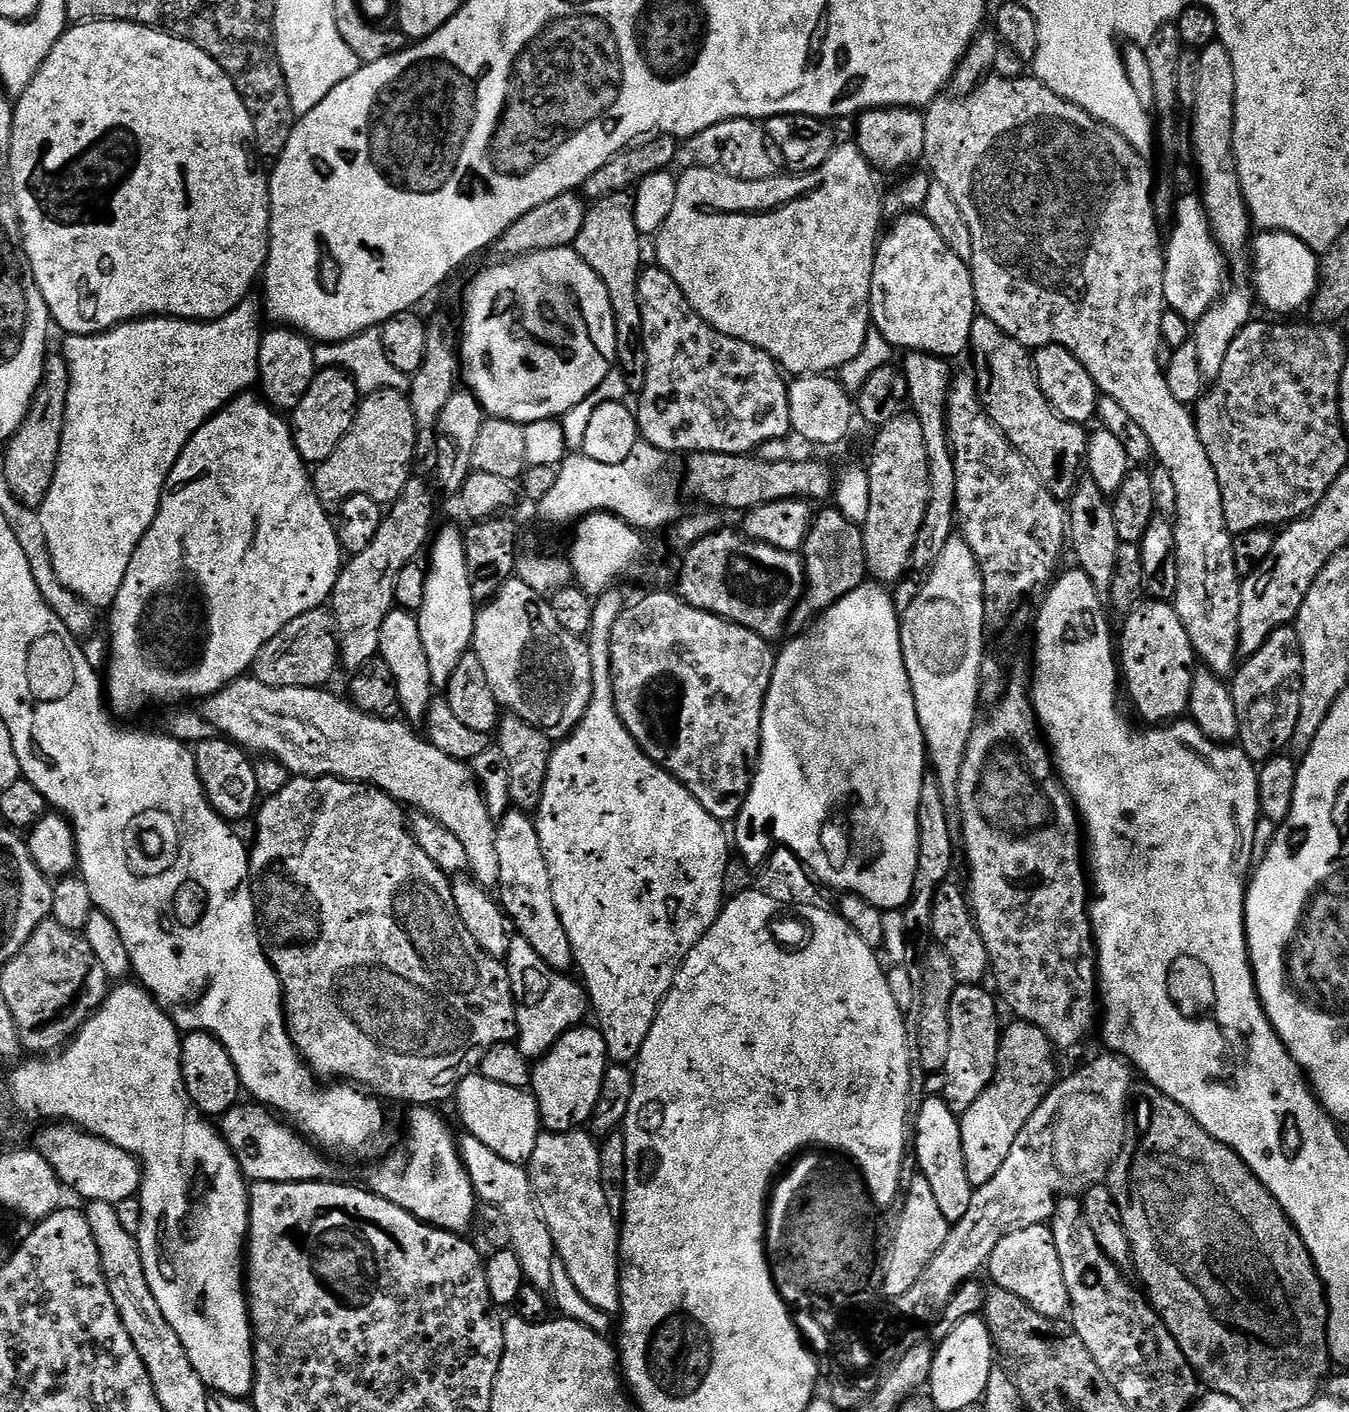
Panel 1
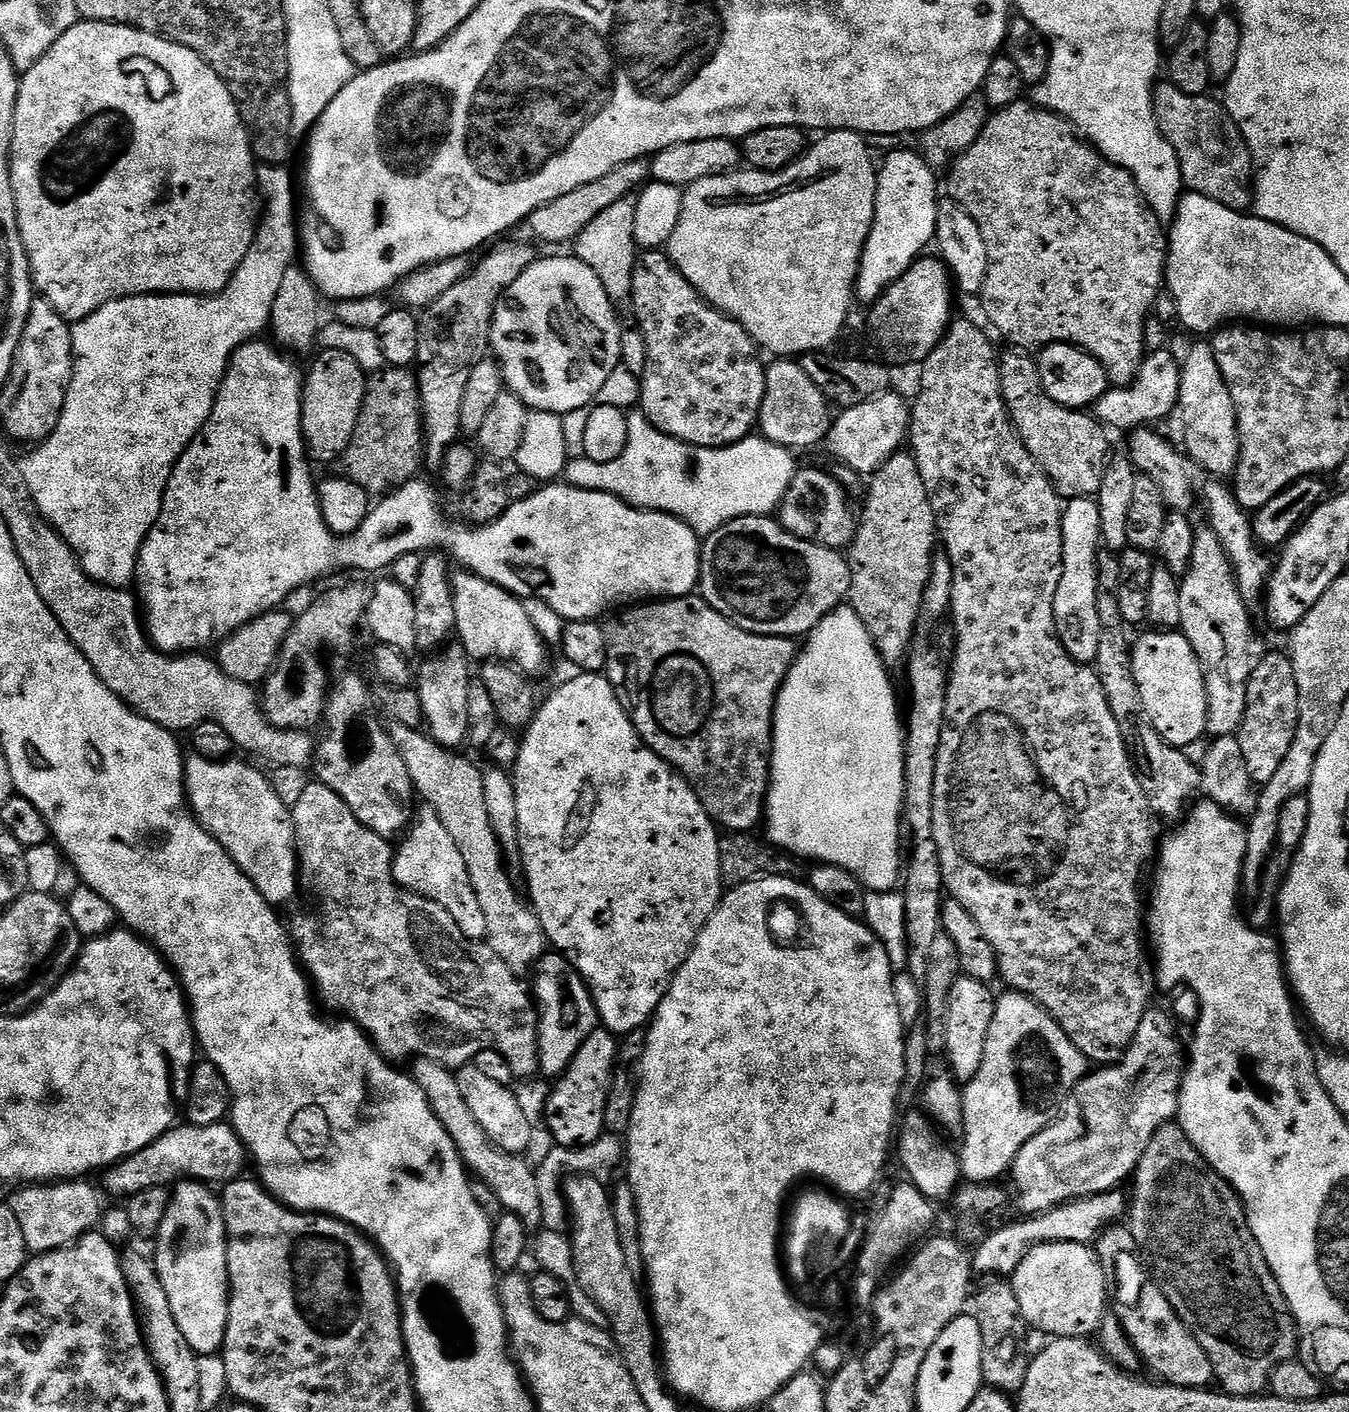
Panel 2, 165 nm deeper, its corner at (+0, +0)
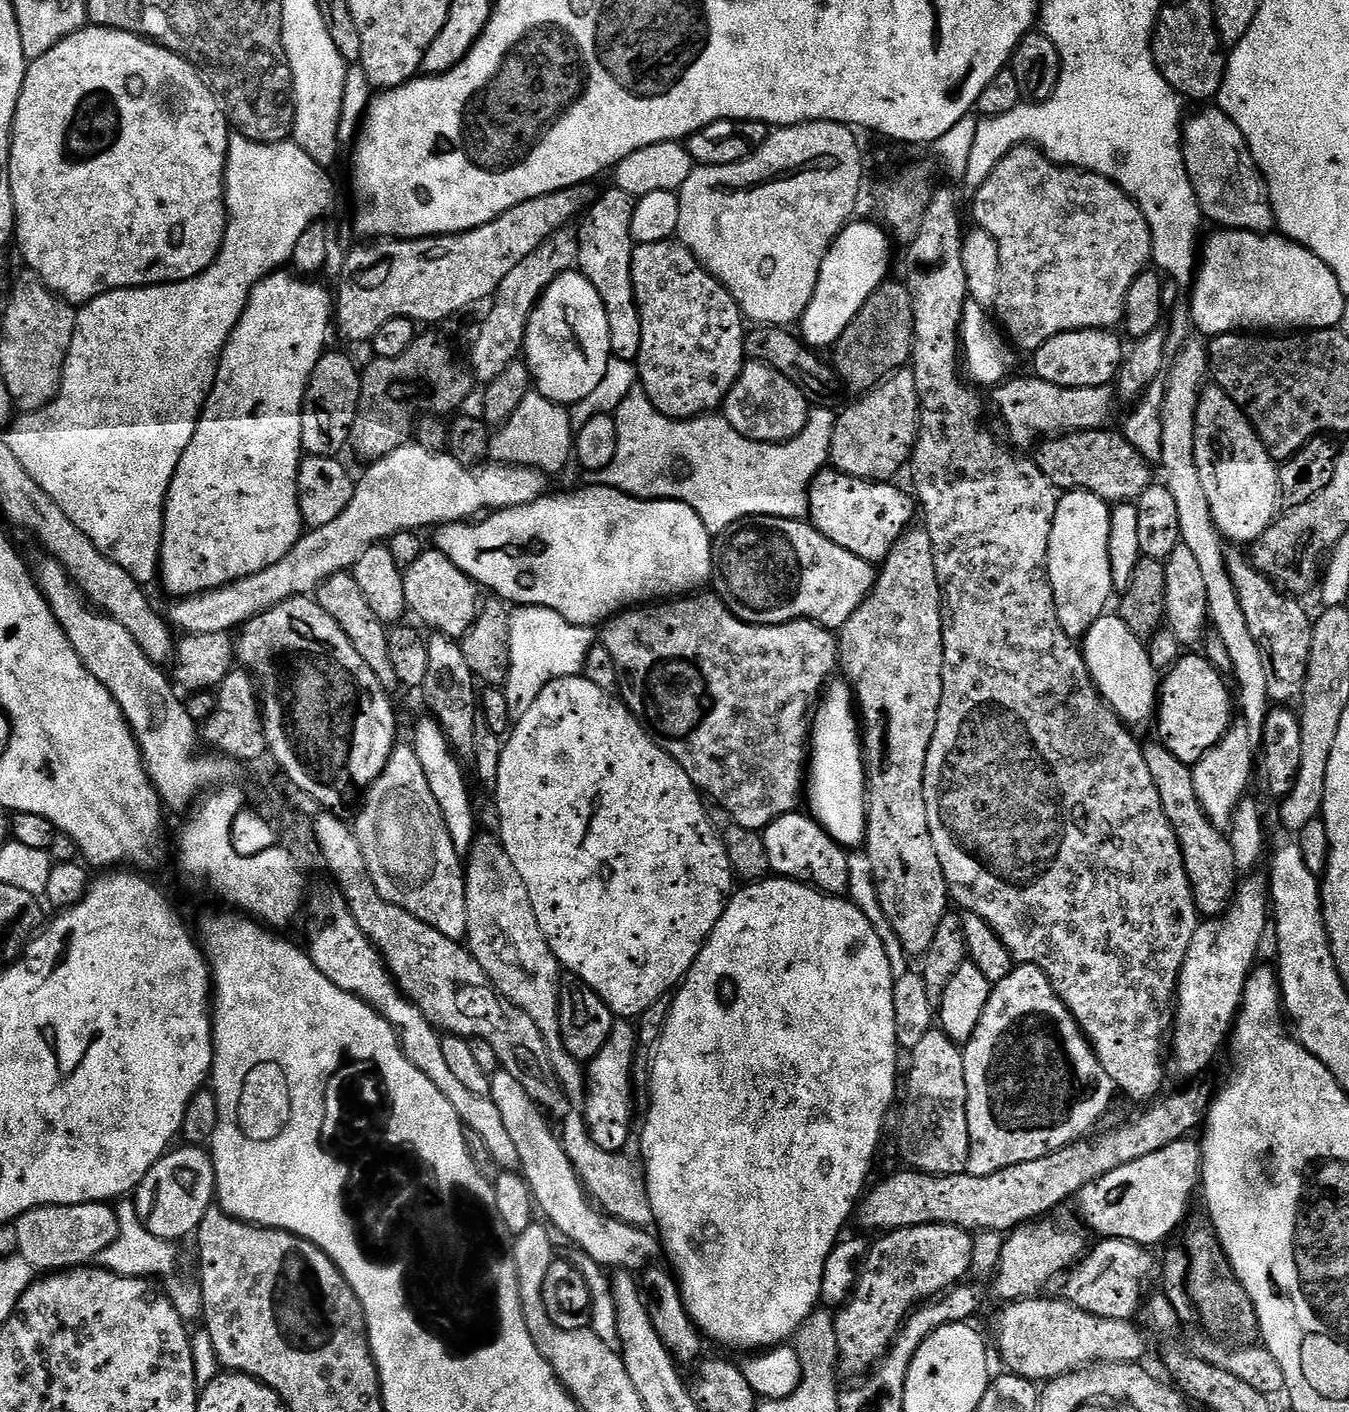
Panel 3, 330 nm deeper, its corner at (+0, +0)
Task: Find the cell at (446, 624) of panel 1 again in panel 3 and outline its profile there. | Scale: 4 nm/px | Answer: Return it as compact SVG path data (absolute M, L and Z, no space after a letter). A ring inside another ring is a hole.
M425 718L416 724L416 740L411 741L413 750L418 754L418 763L422 766L422 774L426 774L426 783L434 794L434 802L438 802L438 810L442 810L442 818L446 818L446 830L450 830L450 842L454 842L454 850L467 854L476 841L476 812L472 809L472 792L468 789L468 780L464 777L461 757L453 752L446 734L438 721Z

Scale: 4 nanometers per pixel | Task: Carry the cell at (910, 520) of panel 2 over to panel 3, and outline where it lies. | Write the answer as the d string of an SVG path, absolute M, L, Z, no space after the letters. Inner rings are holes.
M913 526L879 565L872 593L838 630L838 664L842 672L844 668L843 679L851 687L862 725L864 774L868 782L868 829L863 847L870 858L872 877L876 879L882 914L886 914L894 934L898 934L898 942L902 942L904 951L912 958L923 957L930 950L938 922L942 922L944 915L950 911L948 883L942 874L942 862L938 862L938 854L934 854L924 793L926 754L934 738L938 706L942 702L945 623L942 585L934 566L930 534L923 526Z

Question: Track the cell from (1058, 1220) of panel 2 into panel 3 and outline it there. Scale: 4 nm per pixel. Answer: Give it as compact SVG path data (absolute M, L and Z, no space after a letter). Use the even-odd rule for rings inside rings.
M1185 1138L1178 1142L1170 1142L1170 1146L1162 1146L1162 1150L1154 1150L1154 1154L1146 1154L1146 1158L1138 1158L1138 1162L1126 1162L1126 1166L1118 1166L1118 1170L1110 1170L1110 1174L1087 1184L1080 1195L1075 1197L1074 1204L1080 1207L1080 1216L1085 1224L1083 1227L1089 1233L1096 1232L1103 1239L1132 1241L1152 1248L1179 1226L1188 1210L1192 1195L1195 1192L1197 1195L1201 1180L1199 1143L1195 1139L1192 1141L1192 1138Z

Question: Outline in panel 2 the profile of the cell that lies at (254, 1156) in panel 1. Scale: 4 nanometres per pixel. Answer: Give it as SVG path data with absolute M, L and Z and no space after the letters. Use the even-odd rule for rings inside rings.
M180 1122L166 1134L150 1142L150 1146L111 1165L103 1173L103 1191L108 1191L112 1196L127 1198L134 1194L142 1194L142 1190L172 1186L185 1180L199 1180L209 1186L223 1186L232 1180L241 1179L243 1172L240 1171L249 1160L250 1153L241 1142L239 1134L233 1130L231 1123L194 1126Z

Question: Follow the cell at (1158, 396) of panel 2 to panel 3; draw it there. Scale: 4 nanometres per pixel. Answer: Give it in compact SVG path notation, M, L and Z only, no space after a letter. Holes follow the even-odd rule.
M1028 374L1021 380L1009 378L995 389L992 404L1000 411L1004 424L1008 427L1008 436L1020 450L1035 449L1041 438L1055 438L1069 432L1094 432L1105 427L1112 416L1113 389L1103 384L1095 388L1067 388L1054 386L1034 374Z

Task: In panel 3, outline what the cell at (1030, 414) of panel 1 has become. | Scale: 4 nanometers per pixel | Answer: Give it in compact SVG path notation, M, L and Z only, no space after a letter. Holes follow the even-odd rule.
M1108 431L1069 432L1063 436L1045 439L1035 449L1034 459L1036 464L1042 470L1042 474L1046 474L1046 478L1050 478L1050 482L1057 490L1089 492L1098 498L1107 500L1109 505L1112 506L1135 502L1142 492L1154 482L1154 476L1152 476L1153 465L1127 441L1123 434L1119 431Z

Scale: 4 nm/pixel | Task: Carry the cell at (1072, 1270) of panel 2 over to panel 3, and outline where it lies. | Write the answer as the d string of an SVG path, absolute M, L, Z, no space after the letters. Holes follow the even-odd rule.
M1101 1239L1099 1243L1067 1273L1063 1299L1098 1318L1132 1320L1146 1296L1144 1283L1152 1272L1152 1252L1132 1241Z

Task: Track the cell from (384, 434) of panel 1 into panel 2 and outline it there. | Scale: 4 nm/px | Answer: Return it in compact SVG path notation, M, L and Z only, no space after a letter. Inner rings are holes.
M385 366L367 377L364 389L362 410L358 414L358 426L350 438L350 446L340 455L339 475L350 482L362 486L370 494L388 494L408 480L415 480L421 475L420 464L425 463L424 455L424 419L420 409L420 382L412 368L393 368Z

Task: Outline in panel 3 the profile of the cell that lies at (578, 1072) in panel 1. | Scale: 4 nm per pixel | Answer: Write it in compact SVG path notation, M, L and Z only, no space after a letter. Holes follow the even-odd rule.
M620 1018L613 1023L606 1046L586 1064L586 1095L584 1097L584 1122L590 1138L607 1152L623 1153L627 1139L634 1132L632 1124L632 1064L636 1061L638 1028L631 1019Z

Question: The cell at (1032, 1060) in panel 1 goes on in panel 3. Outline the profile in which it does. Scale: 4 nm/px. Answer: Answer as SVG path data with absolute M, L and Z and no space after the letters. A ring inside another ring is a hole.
M1022 964L1013 967L1012 972L1002 982L998 982L986 1002L986 1010L982 1010L982 1018L978 1018L978 1026L967 1044L963 1045L964 1065L966 1066L966 1094L968 1095L968 1125L970 1126L970 1154L968 1155L968 1173L972 1176L994 1174L998 1170L1006 1170L1006 1166L1018 1166L1018 1162L1034 1162L1034 1158L1042 1158L1046 1154L1056 1152L1068 1144L1083 1141L1087 1132L1103 1118L1112 1104L1112 1095L1118 1089L1110 1074L1102 1070L1096 1053L1084 1037L1084 1031L1070 1014L1068 1007L1058 998L1054 986L1050 986L1050 978L1038 970L1033 964Z

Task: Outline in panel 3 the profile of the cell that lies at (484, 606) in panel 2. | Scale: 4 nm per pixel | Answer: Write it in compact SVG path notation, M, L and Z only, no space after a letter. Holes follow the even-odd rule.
M426 550L420 555L418 562L414 562L414 566L403 569L403 573L408 612L416 615L421 620L419 621L421 625L429 624L433 633L449 636L454 641L463 638L472 623L476 621L478 611L476 581L471 580L462 570L458 570L458 566L450 562L450 558L435 550Z

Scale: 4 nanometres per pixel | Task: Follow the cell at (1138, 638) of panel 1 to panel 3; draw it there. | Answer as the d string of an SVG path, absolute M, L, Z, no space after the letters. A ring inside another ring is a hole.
M1196 654L1181 655L1180 661L1169 672L1163 673L1158 684L1158 707L1154 713L1154 725L1156 724L1156 732L1160 735L1157 736L1159 743L1166 750L1170 750L1174 758L1189 766L1197 764L1206 754L1206 750L1213 748L1228 733L1234 719L1234 696L1230 691L1229 681L1209 662L1207 655L1192 655Z

